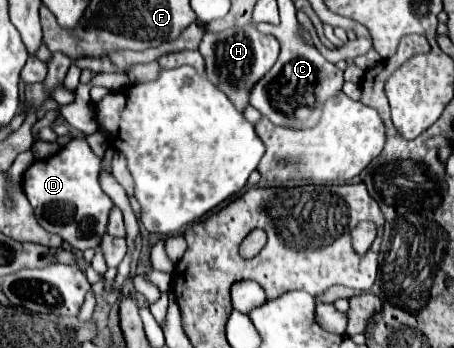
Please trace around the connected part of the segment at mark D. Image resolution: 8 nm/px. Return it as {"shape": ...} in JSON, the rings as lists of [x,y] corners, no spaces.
{"shape":[[[72,139],[60,153],[38,159],[22,179],[24,193],[34,209],[36,221],[50,233],[60,235],[72,249],[96,249],[106,233],[112,199],[100,187],[100,159],[92,153],[86,139]]]}

